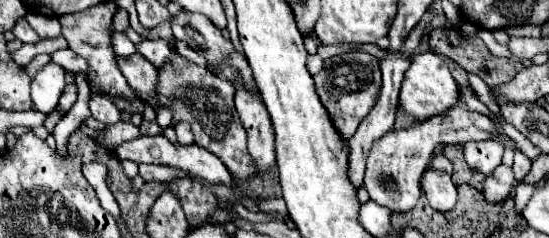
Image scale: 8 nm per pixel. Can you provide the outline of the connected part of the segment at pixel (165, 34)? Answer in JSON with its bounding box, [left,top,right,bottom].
[139,16,175,40]

